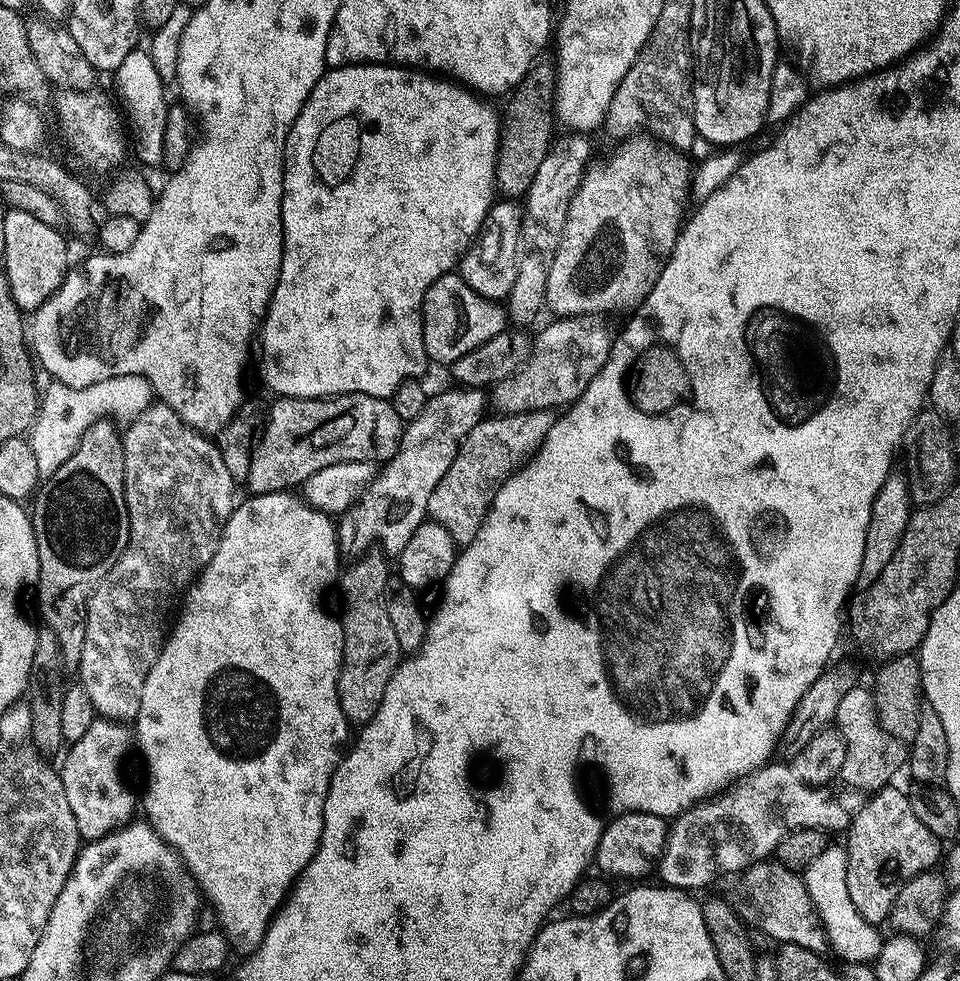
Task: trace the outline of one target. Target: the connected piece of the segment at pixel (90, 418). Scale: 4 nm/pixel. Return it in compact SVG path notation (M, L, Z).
M115 376L85 388L71 388L57 380L48 382L45 388L43 385L40 410L26 436L38 462L38 474L42 478L54 475L58 466L62 466L62 462L74 454L82 434L86 434L94 422L111 417L111 412L121 412L125 421L131 422L138 414L145 412L153 400L152 384L144 376Z

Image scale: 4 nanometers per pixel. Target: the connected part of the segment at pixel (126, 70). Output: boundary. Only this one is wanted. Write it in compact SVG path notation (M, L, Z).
M144 46L130 50L130 54L122 58L122 66L116 68L114 79L116 79L116 96L120 99L118 108L126 121L131 143L132 140L136 143L137 158L144 164L163 165L166 114L170 100L169 97L164 97L166 80L158 74L151 51Z

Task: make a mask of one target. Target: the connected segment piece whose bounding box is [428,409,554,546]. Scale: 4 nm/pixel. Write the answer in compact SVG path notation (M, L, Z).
M545 409L495 415L480 420L468 437L460 441L450 470L442 474L442 482L438 482L434 494L430 494L428 516L445 527L460 546L476 539L496 491L525 461L536 455L554 419L553 413Z

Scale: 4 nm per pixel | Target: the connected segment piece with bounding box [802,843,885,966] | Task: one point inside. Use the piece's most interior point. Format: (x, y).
(854, 939)

